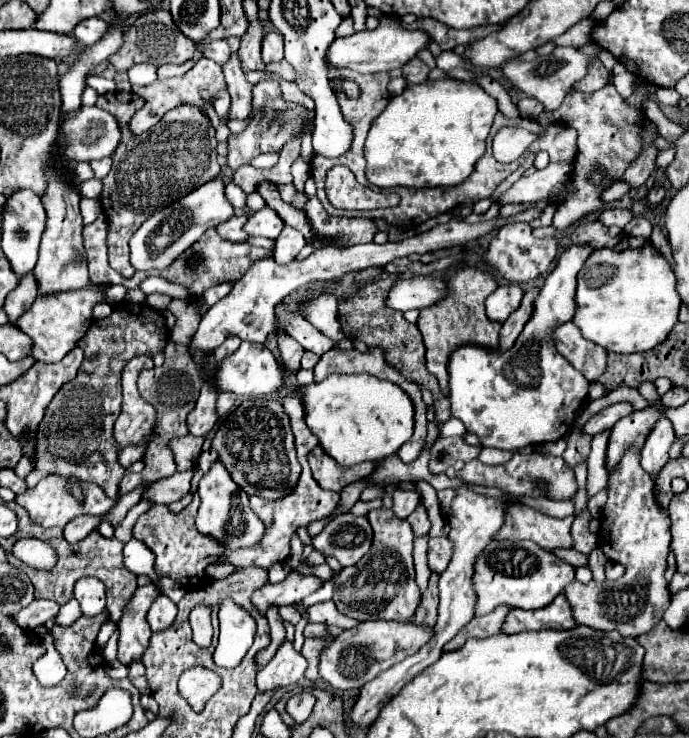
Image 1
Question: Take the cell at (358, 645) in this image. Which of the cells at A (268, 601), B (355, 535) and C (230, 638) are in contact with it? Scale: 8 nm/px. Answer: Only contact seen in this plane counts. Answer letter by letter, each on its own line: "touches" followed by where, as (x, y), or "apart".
A: apart
B: apart
C: apart

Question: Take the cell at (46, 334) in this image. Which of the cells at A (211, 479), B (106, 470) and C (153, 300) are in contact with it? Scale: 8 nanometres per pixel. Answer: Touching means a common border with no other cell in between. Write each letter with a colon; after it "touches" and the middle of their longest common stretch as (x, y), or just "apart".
A: apart
B: touches (85, 333)
C: apart

